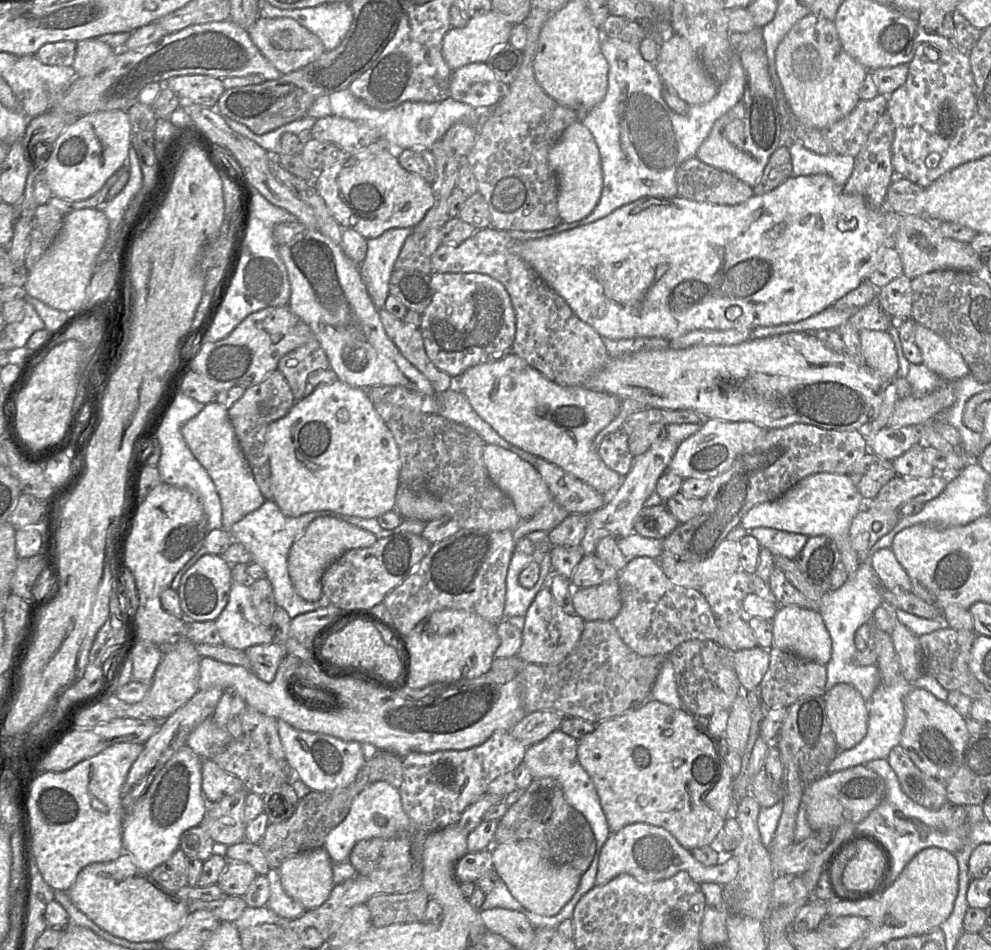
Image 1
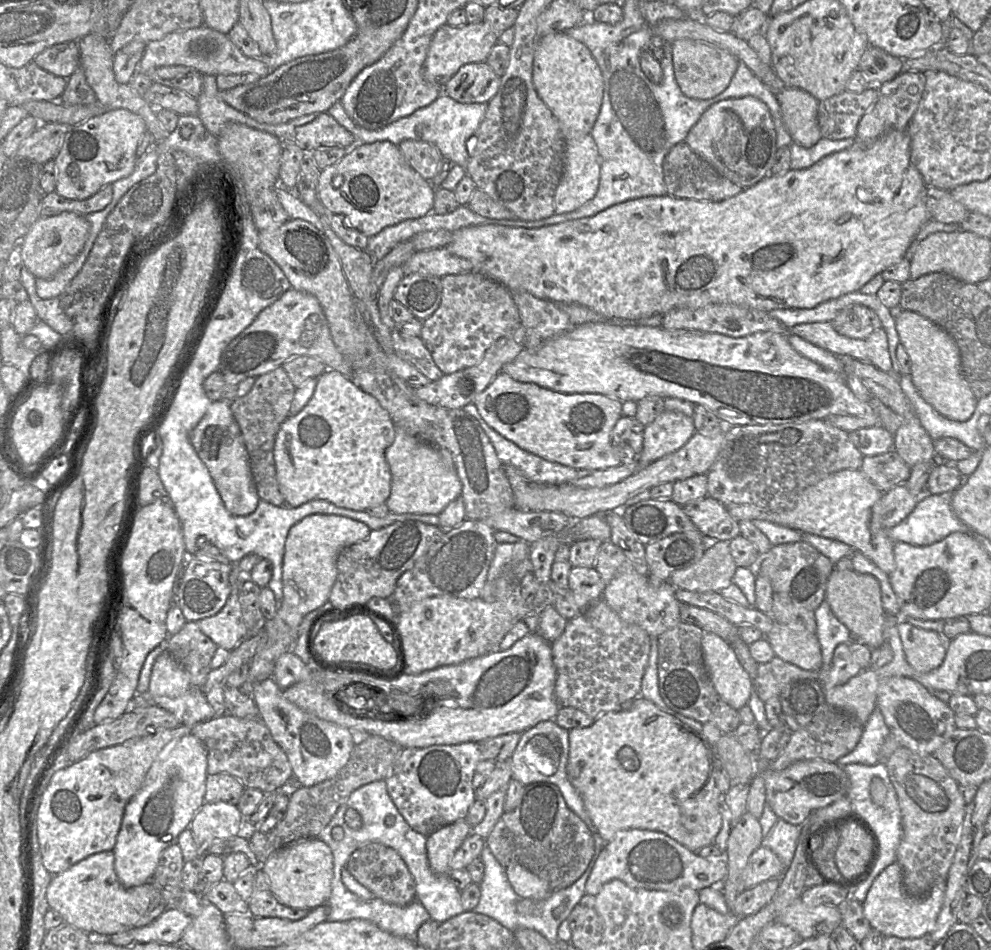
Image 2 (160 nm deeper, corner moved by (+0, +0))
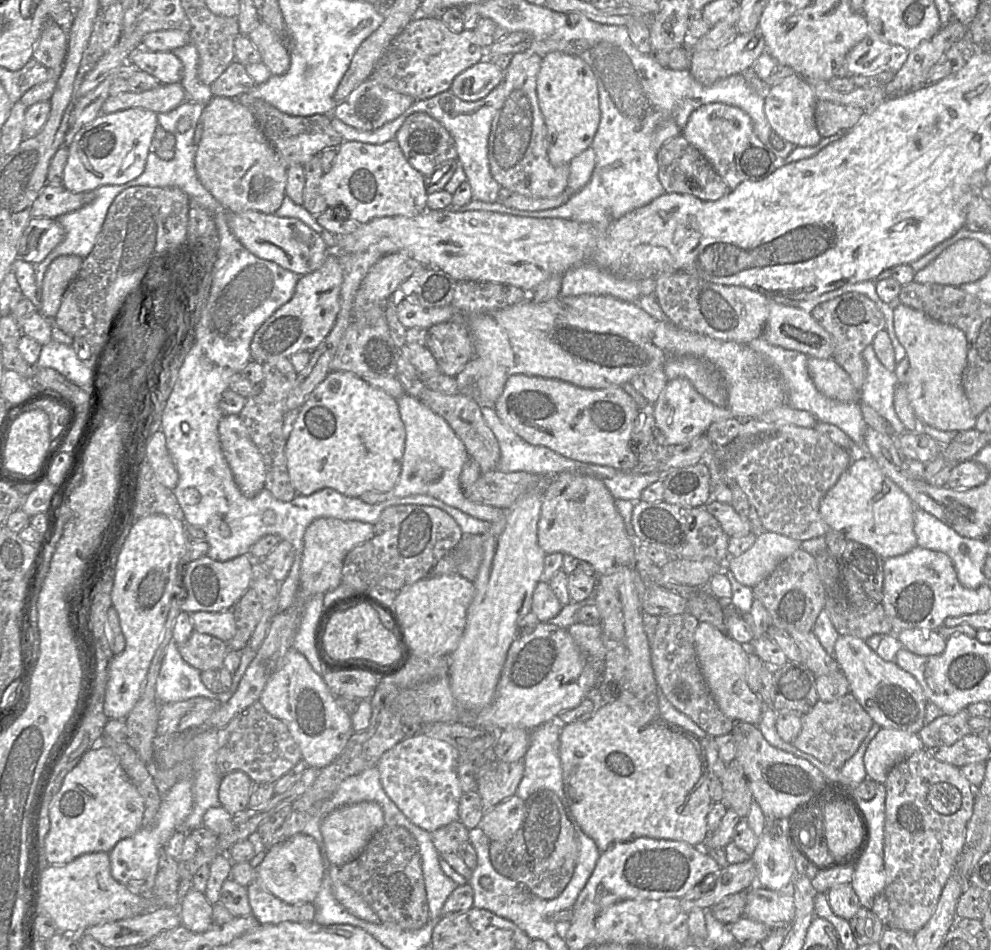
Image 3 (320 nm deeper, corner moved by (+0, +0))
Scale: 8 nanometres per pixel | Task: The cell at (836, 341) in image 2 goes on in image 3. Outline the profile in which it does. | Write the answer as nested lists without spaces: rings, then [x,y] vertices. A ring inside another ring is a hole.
[[[873,346],[863,351],[867,375],[860,391],[860,403],[872,407],[890,426],[891,435],[897,438],[905,427],[894,408],[894,393],[899,385],[894,372],[887,370],[877,358]]]

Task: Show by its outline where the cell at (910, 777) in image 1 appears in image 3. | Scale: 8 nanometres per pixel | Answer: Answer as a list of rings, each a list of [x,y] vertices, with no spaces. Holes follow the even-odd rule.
[[[925,747],[895,763],[889,770],[884,785],[884,863],[887,877],[884,893],[895,925],[887,927],[897,927],[915,934],[933,915],[963,851],[967,823],[973,812],[974,787],[959,767],[937,760]]]

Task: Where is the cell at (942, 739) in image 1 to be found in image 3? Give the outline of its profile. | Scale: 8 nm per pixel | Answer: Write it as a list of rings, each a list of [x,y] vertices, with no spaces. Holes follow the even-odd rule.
[[[840,635],[834,646],[834,659],[846,676],[850,693],[855,696],[873,721],[885,728],[918,733],[925,725],[928,700],[914,676],[894,661],[885,661],[866,642],[851,635]]]

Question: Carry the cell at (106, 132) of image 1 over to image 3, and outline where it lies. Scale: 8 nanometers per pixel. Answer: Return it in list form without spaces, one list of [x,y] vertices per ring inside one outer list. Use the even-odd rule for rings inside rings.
[[[142,108],[100,114],[68,143],[62,185],[71,192],[82,193],[92,192],[100,186],[126,184],[138,178],[145,169],[157,125],[157,114]]]

